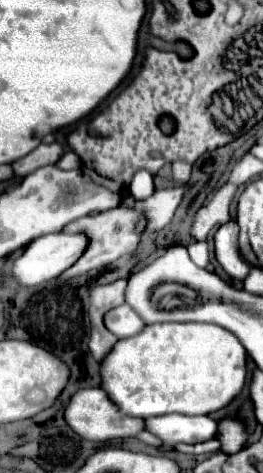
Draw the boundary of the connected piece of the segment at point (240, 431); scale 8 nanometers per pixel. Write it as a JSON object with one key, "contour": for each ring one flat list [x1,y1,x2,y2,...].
{"contour":[[228,418,220,422,220,434,218,440,222,442,222,452,226,454,236,454,238,450,242,450,244,442,246,442,246,430,244,424,240,420]]}

